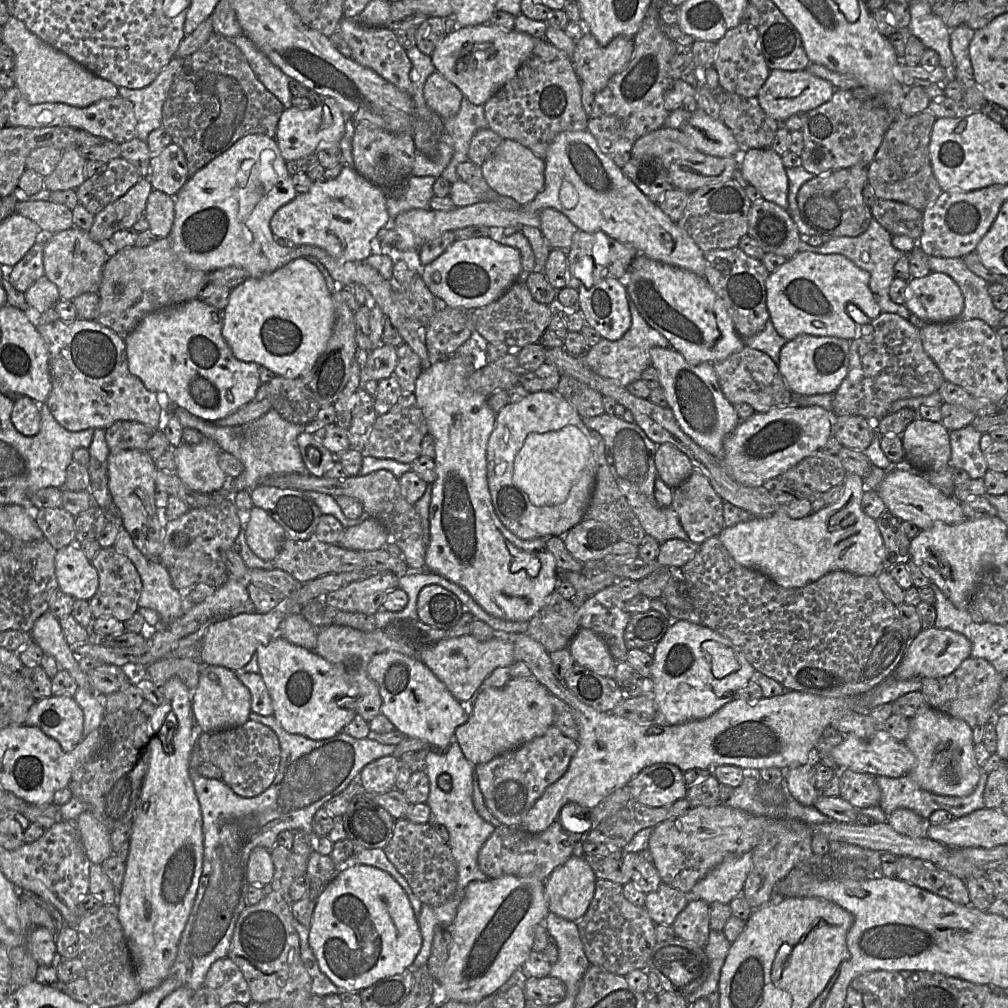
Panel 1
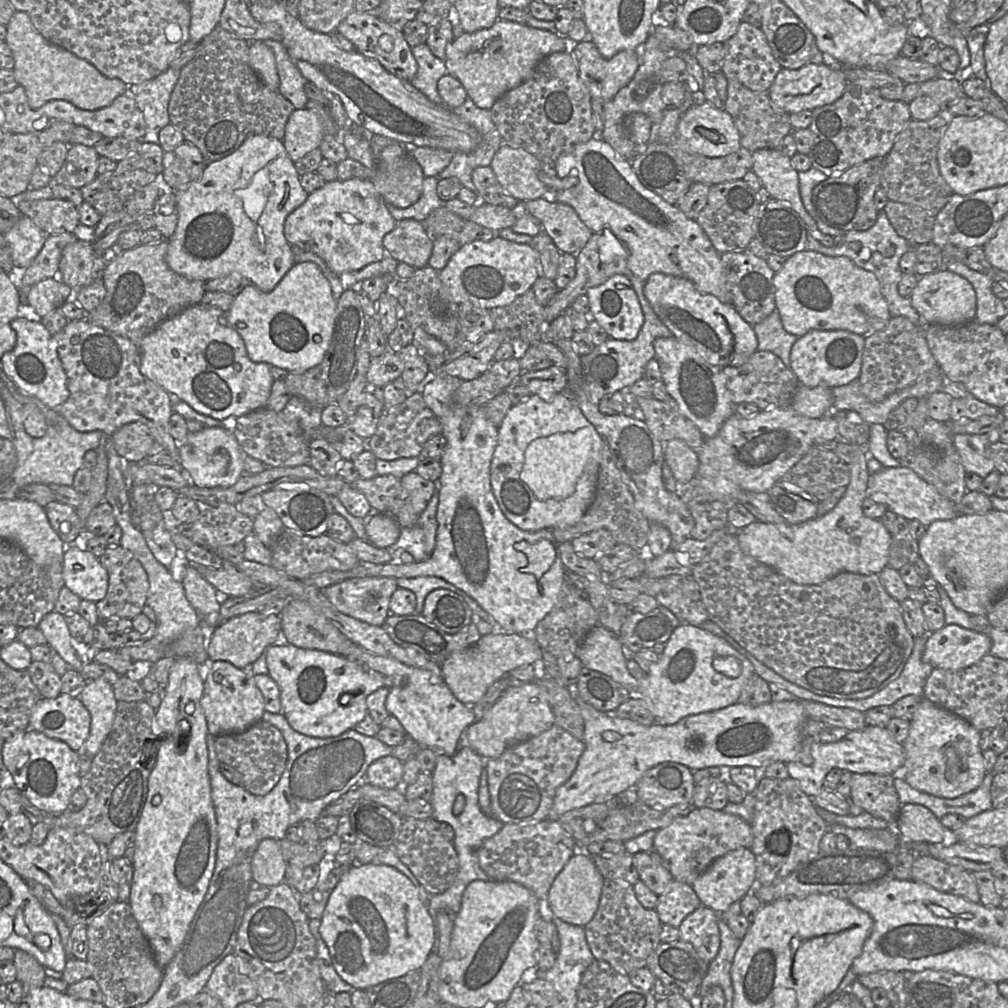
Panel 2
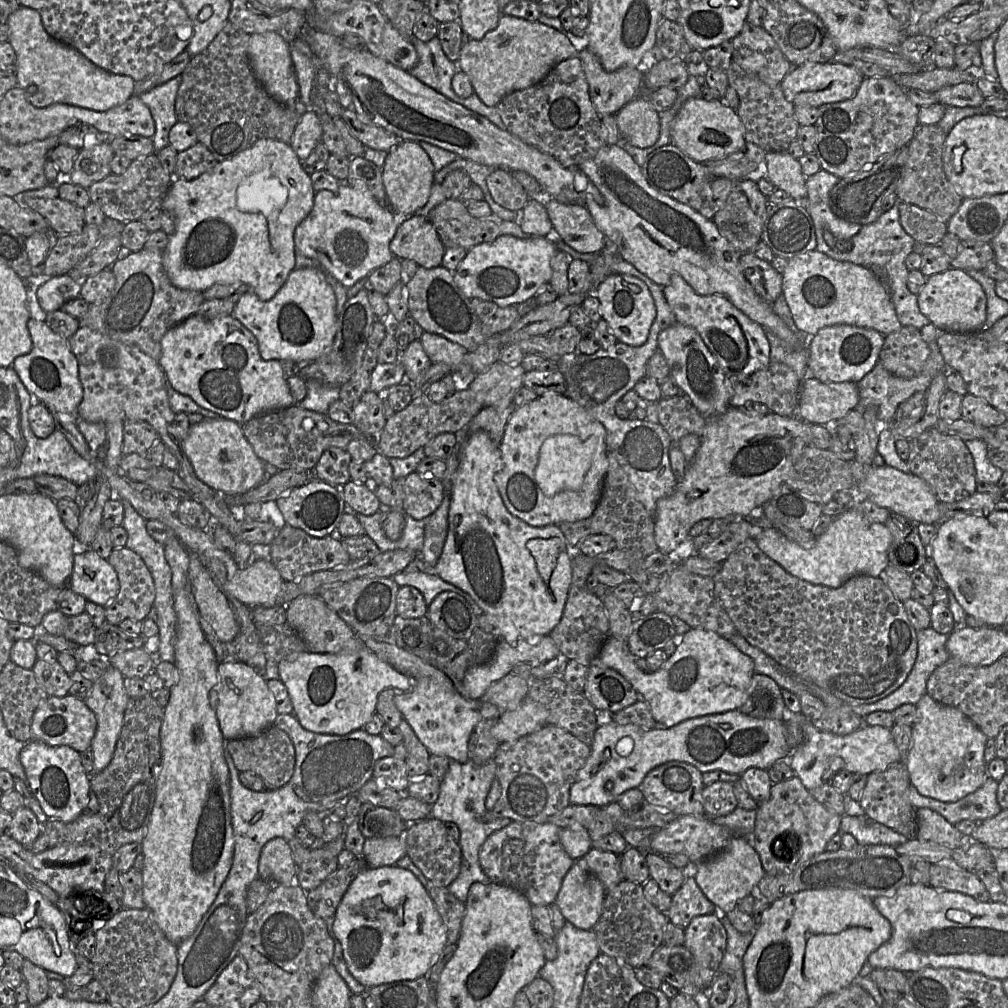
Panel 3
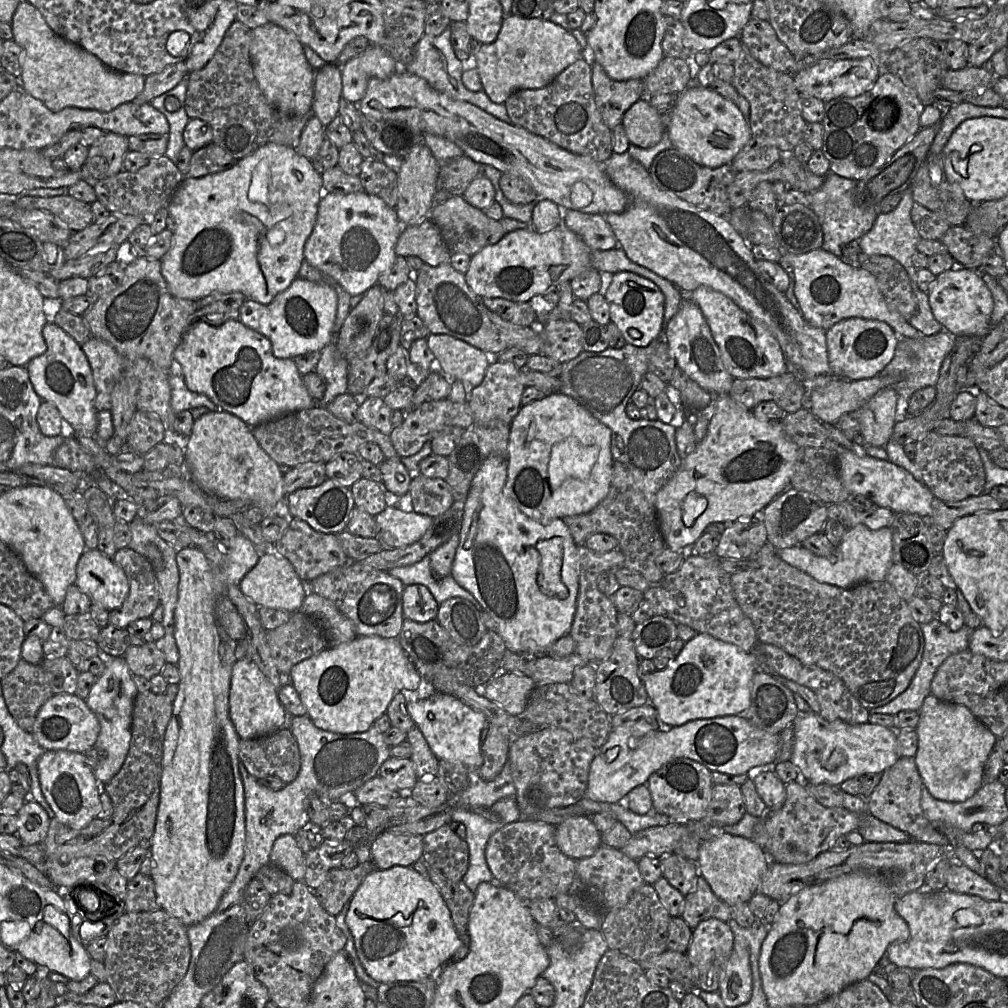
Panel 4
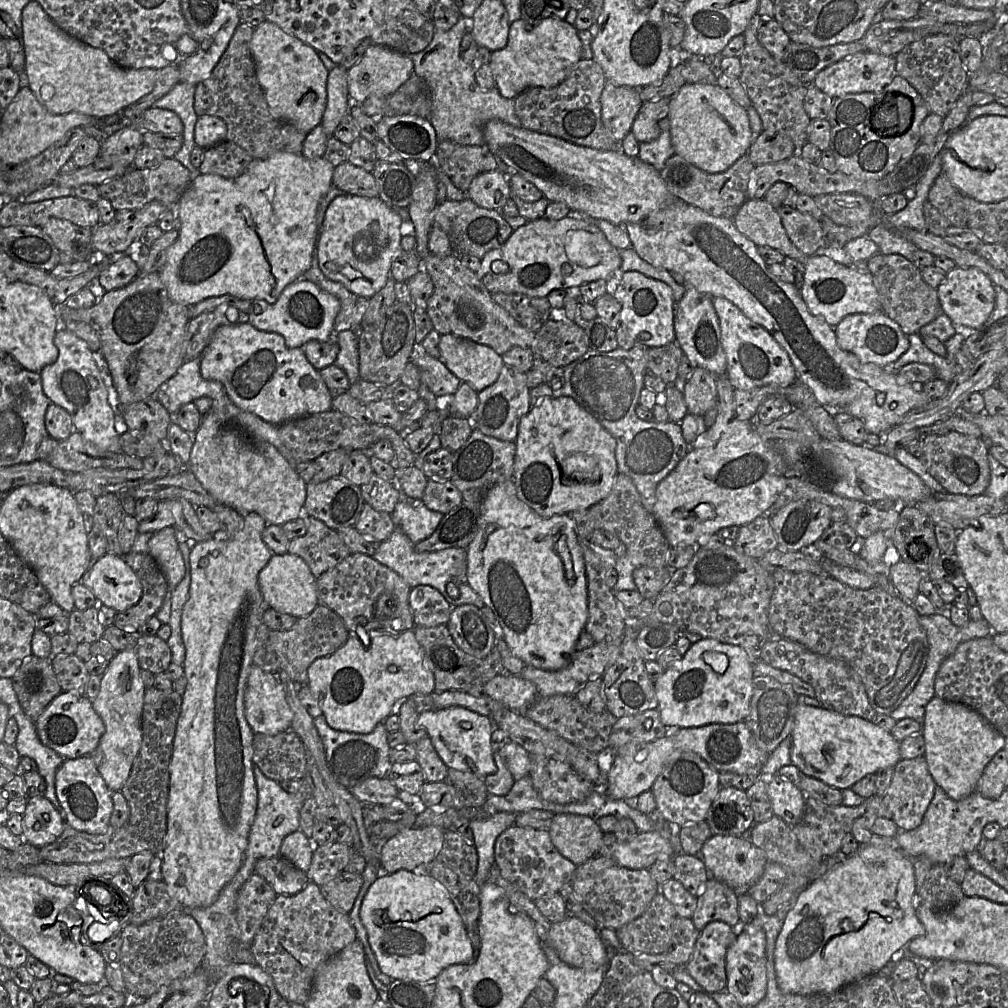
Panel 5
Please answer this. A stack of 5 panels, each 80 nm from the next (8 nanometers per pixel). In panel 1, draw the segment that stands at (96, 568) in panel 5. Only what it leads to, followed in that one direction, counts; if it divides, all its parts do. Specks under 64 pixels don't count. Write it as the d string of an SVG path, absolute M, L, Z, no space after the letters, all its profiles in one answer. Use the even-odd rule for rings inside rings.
M67 546L56 553L55 572L59 590L72 598L89 601L97 592L97 570L85 554L74 546Z

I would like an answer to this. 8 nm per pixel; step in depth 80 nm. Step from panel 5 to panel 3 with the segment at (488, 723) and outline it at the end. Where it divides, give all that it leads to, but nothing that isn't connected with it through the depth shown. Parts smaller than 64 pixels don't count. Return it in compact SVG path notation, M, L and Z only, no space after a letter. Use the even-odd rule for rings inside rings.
M410 678L410 679L412 680L412 687L409 688L408 691L405 693L397 694L394 698L394 703L397 709L403 715L404 721L406 721L411 726L411 728L413 729L418 739L421 741L421 743L425 746L425 748L429 751L430 754L445 756L449 758L450 760L456 760L460 763L467 762L470 759L469 750L468 750L469 739L475 727L481 720L481 715L479 711L477 710L479 708L478 702L470 702L470 701L476 701L476 700L467 699L463 697L461 694L459 694L457 691L455 691L453 688L447 688L446 685L442 685L441 683L439 683L438 681L434 679L430 679L430 678Z

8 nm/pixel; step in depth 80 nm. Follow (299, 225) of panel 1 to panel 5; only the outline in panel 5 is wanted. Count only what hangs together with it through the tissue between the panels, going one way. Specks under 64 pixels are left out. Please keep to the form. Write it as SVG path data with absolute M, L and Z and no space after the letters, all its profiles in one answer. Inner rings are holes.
M337 196L325 212L315 247L321 271L357 296L371 298L386 285L393 262L404 252L401 247L402 223L398 212L378 196Z

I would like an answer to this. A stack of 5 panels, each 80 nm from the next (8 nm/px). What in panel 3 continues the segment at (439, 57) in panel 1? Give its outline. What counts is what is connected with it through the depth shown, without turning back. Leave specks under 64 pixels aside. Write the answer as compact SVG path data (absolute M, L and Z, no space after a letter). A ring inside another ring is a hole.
M501 15L495 29L480 40L466 38L457 66L470 78L474 94L490 107L507 94L541 81L559 62L576 57L578 51L561 32L536 21Z

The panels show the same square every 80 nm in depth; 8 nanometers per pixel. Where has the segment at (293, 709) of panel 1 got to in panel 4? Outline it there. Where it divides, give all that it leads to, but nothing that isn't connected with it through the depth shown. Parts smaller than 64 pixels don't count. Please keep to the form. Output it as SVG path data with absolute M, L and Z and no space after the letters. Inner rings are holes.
M379 636L360 637L338 646L331 646L317 655L296 664L290 671L290 684L298 692L313 724L322 730L337 734L361 733L386 714L393 698L402 690L415 691L422 677L401 646L398 638Z

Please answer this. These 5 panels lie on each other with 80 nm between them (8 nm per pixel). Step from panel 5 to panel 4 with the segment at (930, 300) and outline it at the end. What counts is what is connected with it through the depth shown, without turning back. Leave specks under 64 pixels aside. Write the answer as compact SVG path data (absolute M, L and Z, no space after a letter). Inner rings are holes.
M860 253L858 260L860 267L875 277L887 305L909 321L917 312L918 303L906 269L897 260L885 255Z

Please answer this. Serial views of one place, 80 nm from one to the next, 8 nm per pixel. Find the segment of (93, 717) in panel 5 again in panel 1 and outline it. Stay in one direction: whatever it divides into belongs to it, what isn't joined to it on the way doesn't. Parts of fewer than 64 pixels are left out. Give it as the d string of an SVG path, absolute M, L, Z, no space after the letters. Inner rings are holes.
M51 696L35 702L25 725L38 727L70 752L83 739L84 712L73 697Z

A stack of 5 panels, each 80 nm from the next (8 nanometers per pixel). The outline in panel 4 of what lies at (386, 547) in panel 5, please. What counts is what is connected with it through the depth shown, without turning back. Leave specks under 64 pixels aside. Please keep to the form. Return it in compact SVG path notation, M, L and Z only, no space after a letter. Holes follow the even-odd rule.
M458 534L453 535L449 541L415 564L387 572L405 586L418 584L427 587L438 604L453 597L461 597L471 602L481 614L484 610L482 605L451 576L458 544Z

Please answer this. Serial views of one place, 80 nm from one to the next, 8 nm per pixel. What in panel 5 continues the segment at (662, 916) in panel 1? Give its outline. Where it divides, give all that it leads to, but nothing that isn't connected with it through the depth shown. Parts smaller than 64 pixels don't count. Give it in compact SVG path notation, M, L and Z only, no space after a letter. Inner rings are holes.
M709 878L697 896L697 906L691 920L699 931L713 921L721 921L734 928L741 925L738 902L739 896L730 887Z

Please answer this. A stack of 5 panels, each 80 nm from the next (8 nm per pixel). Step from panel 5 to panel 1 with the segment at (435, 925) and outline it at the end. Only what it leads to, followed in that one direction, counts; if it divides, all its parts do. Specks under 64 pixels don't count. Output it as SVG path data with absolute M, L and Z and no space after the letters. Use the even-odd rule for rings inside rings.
M363 864L337 872L321 892L309 925L308 940L319 969L341 990L358 993L382 978L410 968L422 946L418 920L405 890L387 872Z

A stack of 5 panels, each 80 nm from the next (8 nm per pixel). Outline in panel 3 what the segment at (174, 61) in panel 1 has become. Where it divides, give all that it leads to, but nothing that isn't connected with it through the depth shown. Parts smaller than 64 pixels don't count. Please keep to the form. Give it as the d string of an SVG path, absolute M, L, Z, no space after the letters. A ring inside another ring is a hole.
M179 75L139 95L141 101L149 108L155 122L152 140L156 152L169 146L169 131L178 122L175 99L181 81Z

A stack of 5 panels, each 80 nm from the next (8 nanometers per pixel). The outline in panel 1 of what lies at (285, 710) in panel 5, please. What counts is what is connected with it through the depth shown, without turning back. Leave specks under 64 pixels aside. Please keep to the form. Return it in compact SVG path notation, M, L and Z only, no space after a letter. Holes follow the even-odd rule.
M206 666L202 669L194 690L192 710L196 724L202 732L216 732L245 724L251 711L251 694L239 680L236 671L223 666Z

